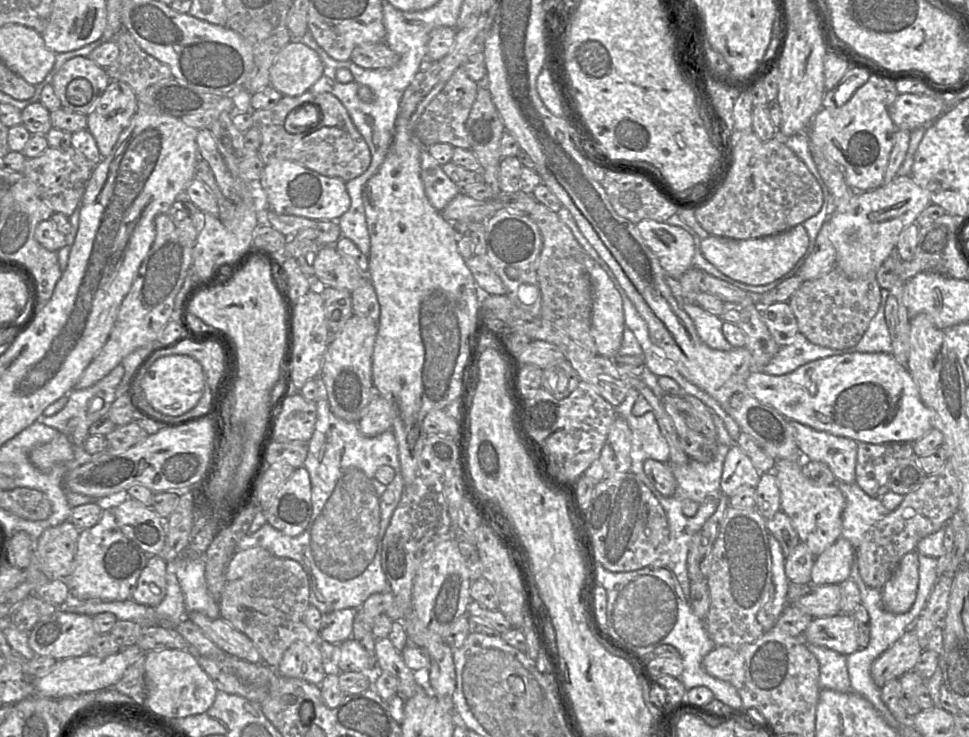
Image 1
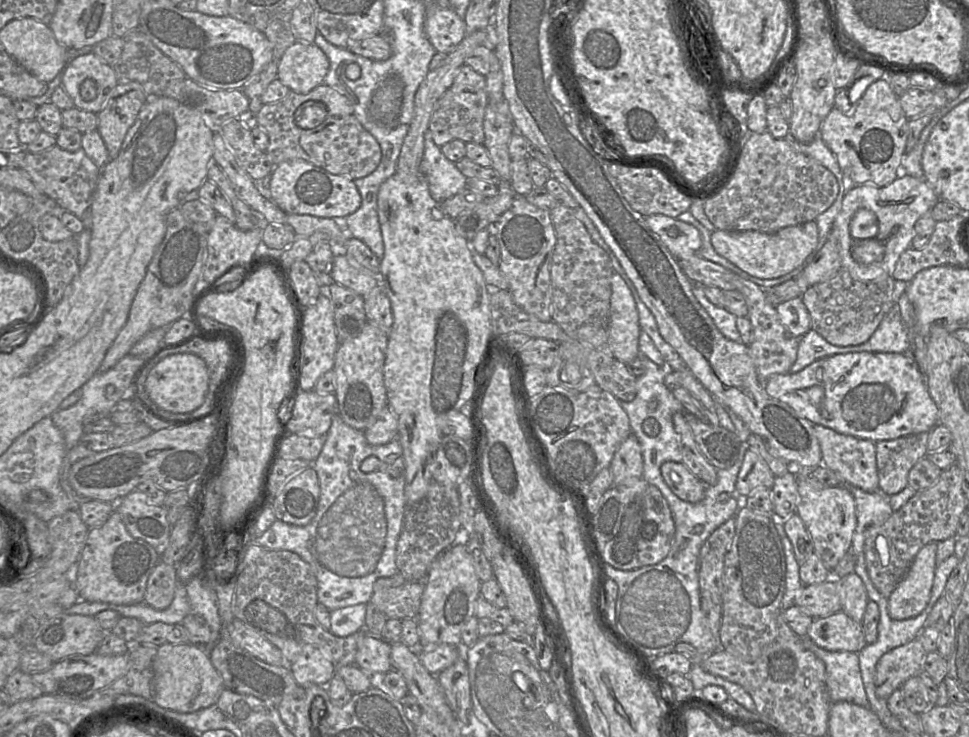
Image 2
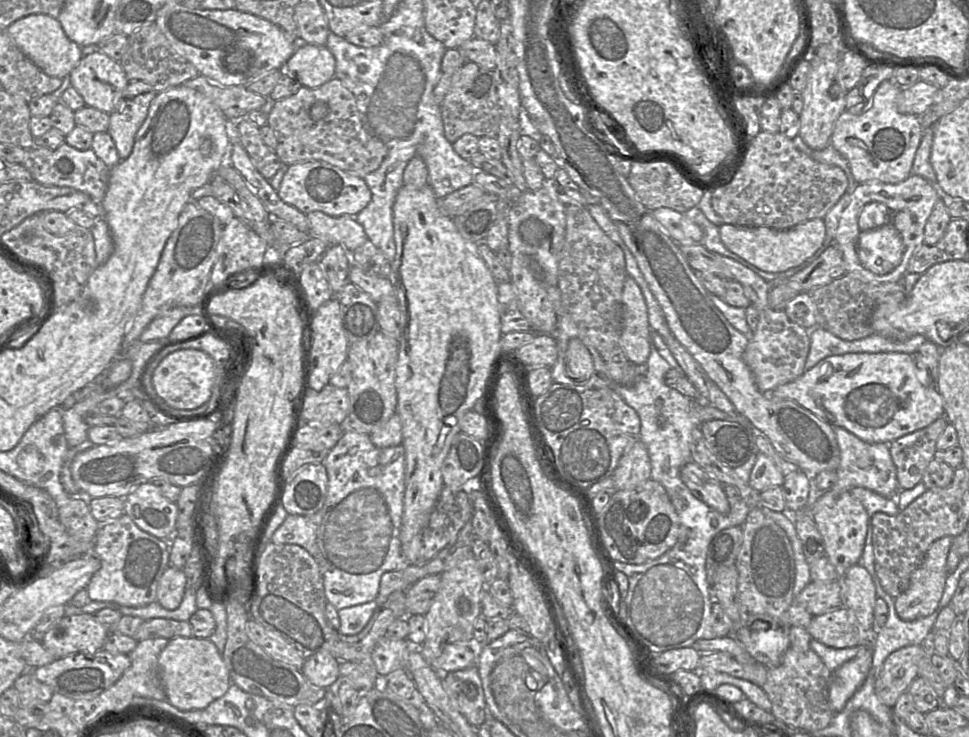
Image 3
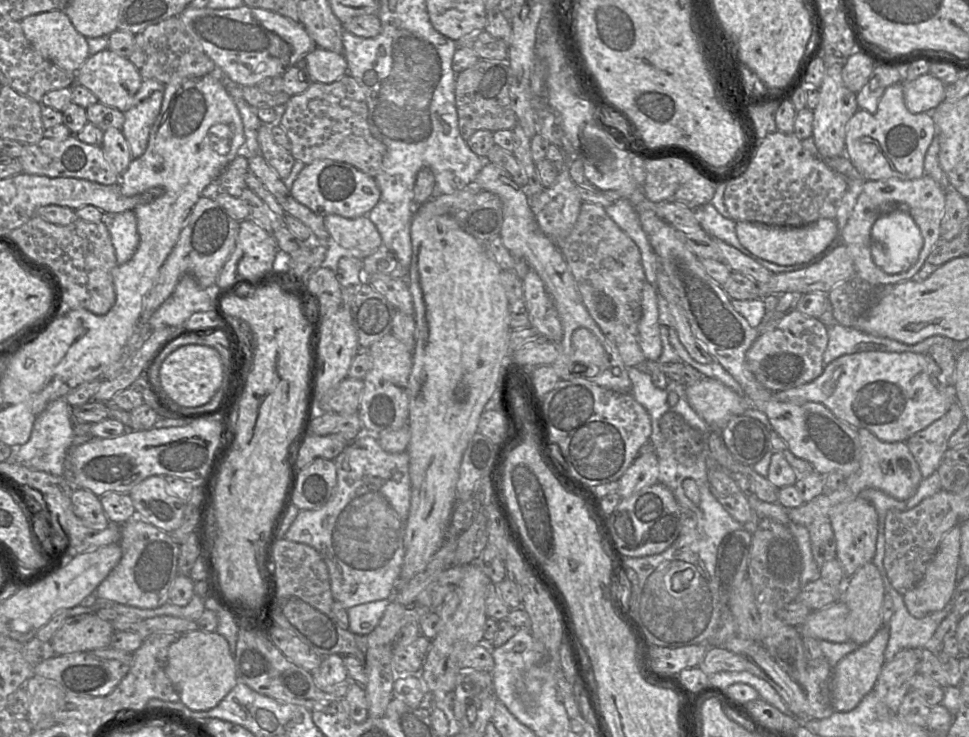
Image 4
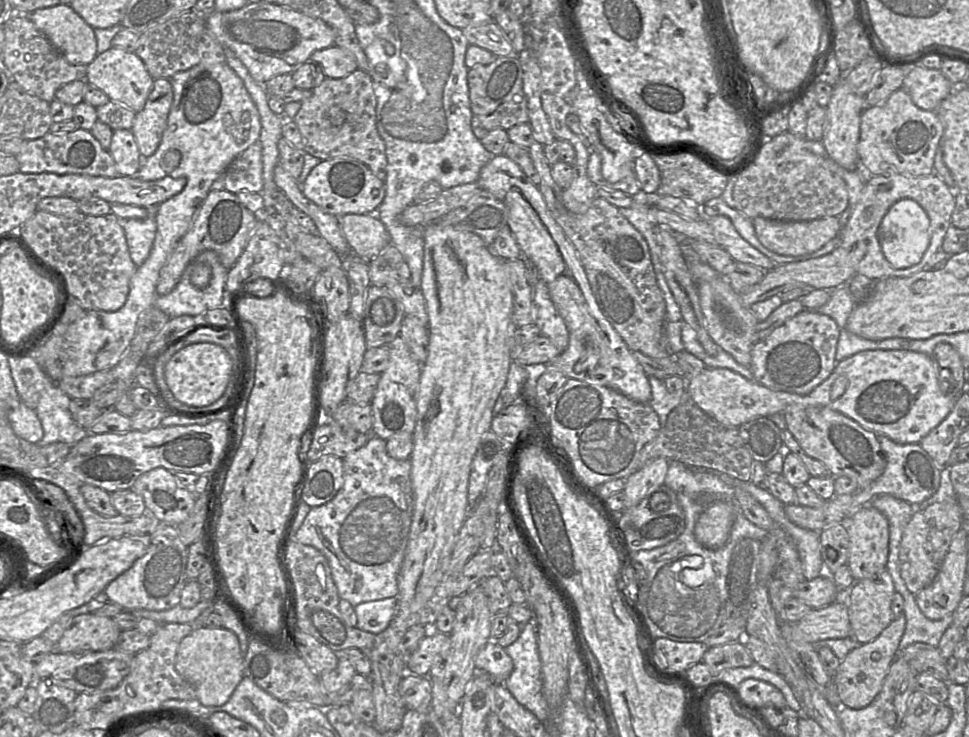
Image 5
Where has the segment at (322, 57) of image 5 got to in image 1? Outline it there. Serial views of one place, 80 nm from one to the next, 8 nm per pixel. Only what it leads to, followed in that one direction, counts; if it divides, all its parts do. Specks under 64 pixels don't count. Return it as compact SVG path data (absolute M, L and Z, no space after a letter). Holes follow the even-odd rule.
M291 41L276 56L269 85L283 96L300 96L322 76L323 63L316 51Z

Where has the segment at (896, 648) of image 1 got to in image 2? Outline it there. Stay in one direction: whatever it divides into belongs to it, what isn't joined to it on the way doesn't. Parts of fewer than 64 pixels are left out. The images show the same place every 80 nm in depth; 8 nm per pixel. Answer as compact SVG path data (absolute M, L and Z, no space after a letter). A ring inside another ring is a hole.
M917 639L884 654L876 665L875 689L878 697L886 700L905 681L915 676L926 654Z

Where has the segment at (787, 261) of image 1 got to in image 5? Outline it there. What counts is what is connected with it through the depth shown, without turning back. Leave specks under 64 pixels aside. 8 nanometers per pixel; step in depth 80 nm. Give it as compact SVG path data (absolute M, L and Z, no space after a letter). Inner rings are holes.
M822 217L812 221L780 221L753 219L761 244L780 255L802 256L821 249L840 236L838 217Z

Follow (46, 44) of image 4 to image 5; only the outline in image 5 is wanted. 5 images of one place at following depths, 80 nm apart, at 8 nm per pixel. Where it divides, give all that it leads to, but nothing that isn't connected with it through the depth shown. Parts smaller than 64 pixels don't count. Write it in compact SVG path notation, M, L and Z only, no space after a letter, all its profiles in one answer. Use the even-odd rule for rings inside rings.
M70 4L37 9L30 18L70 64L88 65L98 55L95 29Z

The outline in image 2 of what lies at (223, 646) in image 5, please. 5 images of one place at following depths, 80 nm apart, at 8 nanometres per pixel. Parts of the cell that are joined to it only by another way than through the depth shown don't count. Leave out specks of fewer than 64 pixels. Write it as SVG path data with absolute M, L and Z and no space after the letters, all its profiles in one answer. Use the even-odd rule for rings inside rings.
M164 644L153 658L154 702L161 708L179 713L192 713L213 705L224 687L223 680L212 665L208 650L194 644Z

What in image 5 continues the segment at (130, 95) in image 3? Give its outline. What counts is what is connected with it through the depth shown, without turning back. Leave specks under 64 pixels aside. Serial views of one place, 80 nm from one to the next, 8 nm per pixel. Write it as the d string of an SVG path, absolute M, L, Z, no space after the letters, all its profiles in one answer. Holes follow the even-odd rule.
M155 79L144 107L136 112L130 129L142 156L151 156L159 146L172 101L170 79Z

